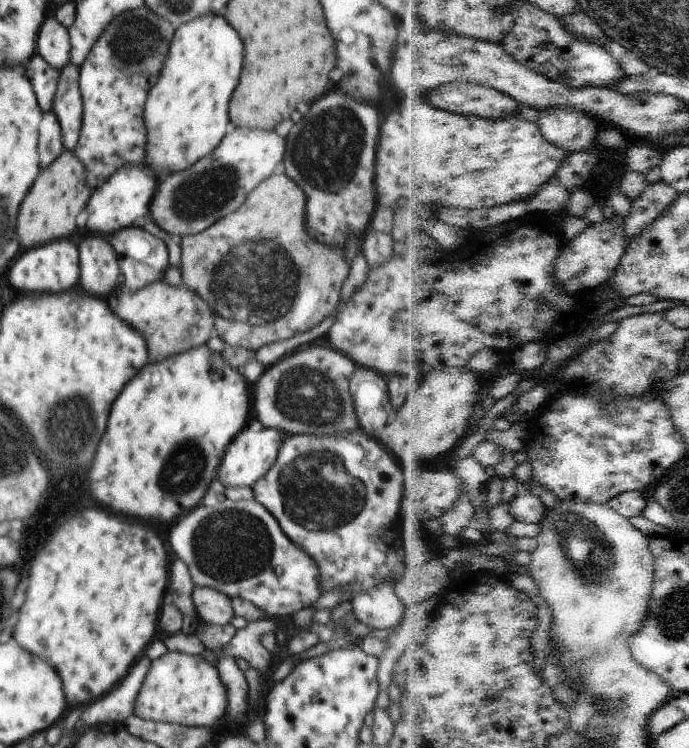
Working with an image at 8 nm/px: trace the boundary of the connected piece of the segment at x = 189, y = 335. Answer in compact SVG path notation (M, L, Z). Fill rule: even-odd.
M164 279L148 284L140 290L124 290L118 300L116 314L134 328L142 330L152 362L164 360L166 356L168 360L182 352L188 352L191 348L206 346L216 322L209 304L196 292L170 286Z

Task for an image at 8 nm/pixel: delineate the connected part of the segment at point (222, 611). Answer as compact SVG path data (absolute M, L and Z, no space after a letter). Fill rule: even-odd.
M194 585L191 597L192 604L200 614L200 620L208 622L208 625L230 624L236 616L232 607L232 598L216 588Z

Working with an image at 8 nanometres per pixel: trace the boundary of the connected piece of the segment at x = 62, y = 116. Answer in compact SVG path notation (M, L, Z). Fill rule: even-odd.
M67 64L60 72L58 90L54 96L53 113L62 127L63 145L74 150L80 138L83 119L83 100L80 92L80 68Z

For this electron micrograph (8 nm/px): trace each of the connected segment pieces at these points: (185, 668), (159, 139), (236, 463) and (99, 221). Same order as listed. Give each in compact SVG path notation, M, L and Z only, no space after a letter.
M166 652L150 664L150 670L144 678L144 686L139 690L134 702L134 713L144 720L179 724L196 728L210 728L222 718L227 710L228 696L225 684L222 684L218 669L212 666L202 655L190 655L178 652Z
M202 16L192 20L188 26L180 26L174 34L172 46L166 56L166 64L162 68L162 74L158 82L150 88L148 100L146 100L146 112L144 112L144 122L148 130L148 146L146 146L146 162L154 166L158 174L162 174L162 179L168 172L178 172L184 170L192 164L196 164L202 156L210 154L220 138L228 132L228 102L230 96L238 84L240 70L242 70L242 56L244 56L244 46L234 32L234 28L220 16Z
M257 420L250 422L229 444L217 470L217 480L225 488L251 487L272 468L286 436L273 428L264 428Z
M144 162L140 166L120 168L118 172L110 176L102 188L91 194L86 205L86 212L88 213L86 226L90 228L91 234L94 230L94 235L106 234L106 238L123 228L135 226L138 218L148 214L154 192L156 192L156 180L154 180L154 170L150 168L150 164Z

